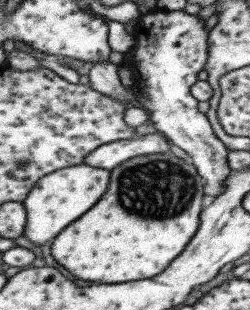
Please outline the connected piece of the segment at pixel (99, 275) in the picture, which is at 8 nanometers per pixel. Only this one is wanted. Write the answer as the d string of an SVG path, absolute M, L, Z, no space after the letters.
M171 152L129 158L109 171L107 190L97 202L53 238L50 254L79 280L119 284L151 278L169 266L195 234L203 187L195 167Z

